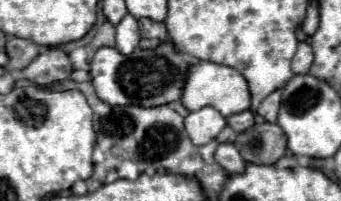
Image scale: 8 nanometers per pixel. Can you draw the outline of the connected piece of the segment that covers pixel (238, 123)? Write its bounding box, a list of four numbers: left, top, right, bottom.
[226,110,254,132]

